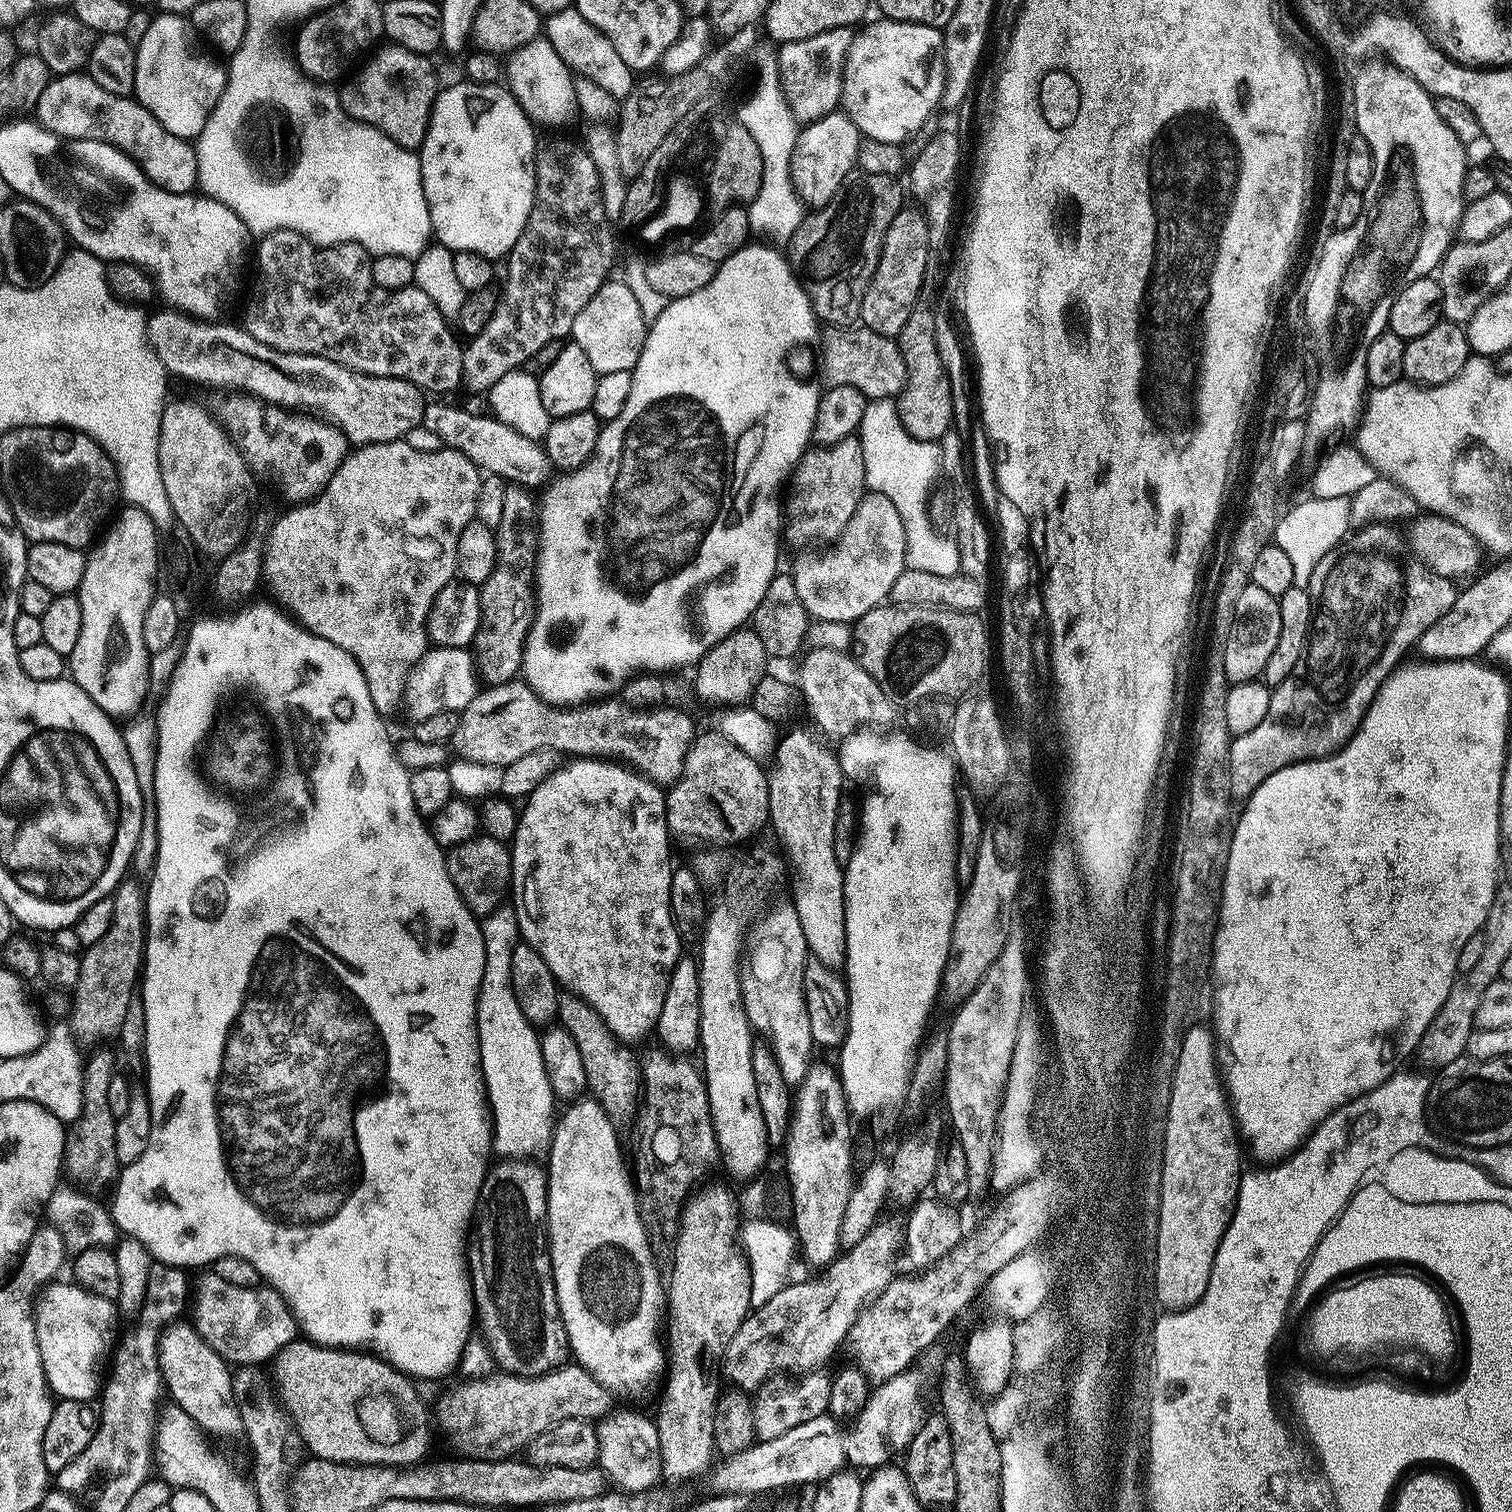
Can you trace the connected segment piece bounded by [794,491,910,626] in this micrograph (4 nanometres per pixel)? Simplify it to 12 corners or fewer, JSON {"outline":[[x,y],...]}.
{"outline":[[869,491],[825,556],[794,571],[813,621],[891,597],[909,529]]}

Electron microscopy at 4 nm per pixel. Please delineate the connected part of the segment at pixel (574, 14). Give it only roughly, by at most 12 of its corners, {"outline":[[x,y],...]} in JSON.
{"outline":[[576,7],[547,13],[542,36],[576,76],[618,102],[634,83],[610,38]]}

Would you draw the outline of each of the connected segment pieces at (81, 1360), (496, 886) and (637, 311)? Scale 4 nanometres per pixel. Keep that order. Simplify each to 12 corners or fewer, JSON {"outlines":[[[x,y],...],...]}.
{"outlines":[[[75,1282],[34,1305],[53,1397],[92,1402],[114,1304]],[[477,835],[447,849],[450,882],[477,918],[505,903],[512,854]],[[612,278],[574,318],[570,340],[597,374],[631,372],[649,327]]]}

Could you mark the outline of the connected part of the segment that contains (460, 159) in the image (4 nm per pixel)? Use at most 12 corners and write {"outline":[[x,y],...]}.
{"outline":[[503,83],[441,87],[418,149],[432,234],[507,257],[534,121]]}

